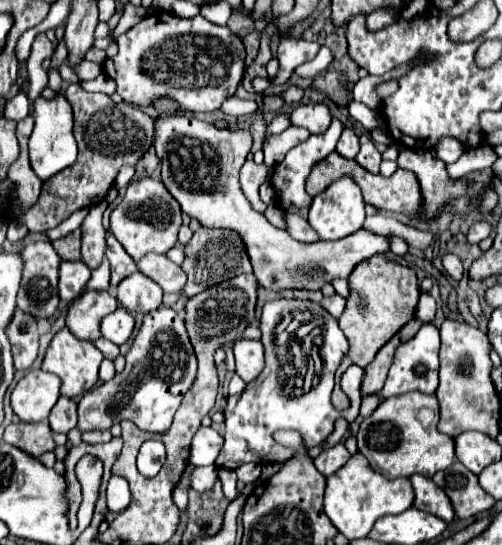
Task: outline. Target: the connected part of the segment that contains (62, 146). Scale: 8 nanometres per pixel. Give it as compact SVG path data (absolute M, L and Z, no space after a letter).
M57 93L53 99L37 97L31 115L35 119L35 127L29 139L29 159L35 173L45 181L45 177L59 173L61 169L73 165L77 159L77 143L73 137L73 109L65 95Z

